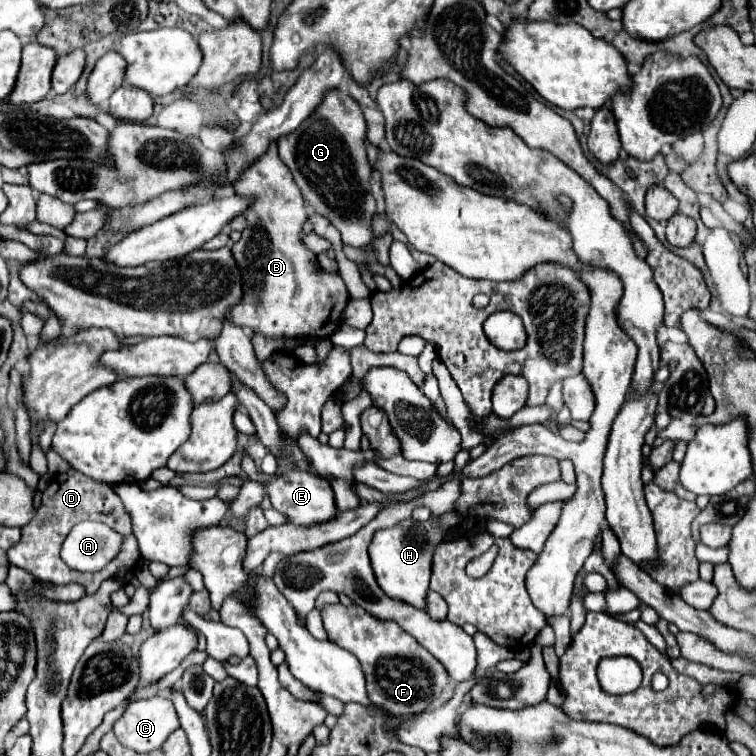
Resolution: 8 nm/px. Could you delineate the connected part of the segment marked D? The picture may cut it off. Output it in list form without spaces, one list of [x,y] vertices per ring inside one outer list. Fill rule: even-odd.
[[[70,468],[68,472],[56,474],[50,480],[48,488],[42,492],[42,506],[40,506],[34,522],[30,522],[30,526],[22,528],[22,538],[18,544],[14,544],[8,550],[8,560],[10,560],[10,564],[16,564],[18,568],[24,568],[26,572],[34,574],[42,582],[52,582],[52,584],[76,582],[76,584],[82,584],[86,588],[86,592],[92,594],[94,590],[98,590],[98,586],[106,578],[114,578],[122,568],[134,570],[140,564],[142,556],[140,556],[136,538],[130,536],[130,514],[124,508],[120,496],[116,494],[114,486],[92,480],[92,478],[84,476],[82,472]],[[84,520],[104,522],[126,538],[126,546],[122,548],[122,554],[118,554],[118,558],[110,566],[106,566],[106,570],[102,570],[98,574],[82,574],[82,572],[70,570],[58,554],[58,550],[60,550],[64,538],[68,536],[68,532],[72,530],[72,526],[78,522],[84,522]]]

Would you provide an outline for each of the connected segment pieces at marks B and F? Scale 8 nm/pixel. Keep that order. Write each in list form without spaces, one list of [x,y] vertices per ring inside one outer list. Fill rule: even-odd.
[[[277,143],[270,145],[262,162],[242,174],[242,182],[234,190],[238,194],[254,194],[258,202],[246,210],[248,228],[232,246],[232,256],[242,274],[242,300],[230,310],[232,322],[264,336],[322,336],[330,314],[338,310],[338,302],[342,318],[350,294],[342,278],[320,268],[316,254],[302,244],[302,224],[308,218],[306,202],[278,156]]]
[[[330,606],[326,614],[322,614],[326,622],[328,640],[336,646],[352,652],[366,676],[368,698],[374,706],[388,710],[394,716],[414,716],[428,708],[432,700],[440,696],[440,692],[448,684],[446,668],[426,650],[422,648],[410,634],[394,626],[394,622],[380,622],[370,618],[360,606]]]

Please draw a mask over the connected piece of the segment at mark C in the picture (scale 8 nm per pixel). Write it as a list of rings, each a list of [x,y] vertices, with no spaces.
[[[152,696],[146,700],[132,702],[126,708],[124,716],[114,722],[112,732],[116,734],[116,738],[122,746],[126,746],[134,752],[152,752],[152,750],[158,750],[164,744],[164,740],[168,738],[168,734],[174,732],[176,728],[180,728],[180,720],[174,710],[174,704],[162,696]]]

